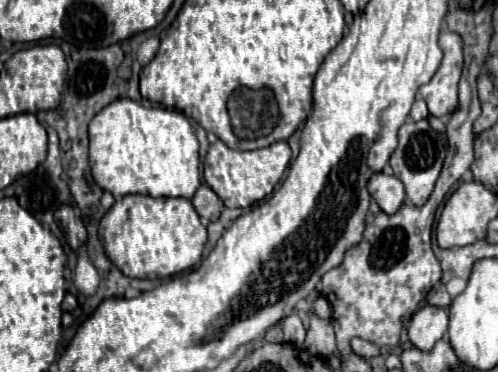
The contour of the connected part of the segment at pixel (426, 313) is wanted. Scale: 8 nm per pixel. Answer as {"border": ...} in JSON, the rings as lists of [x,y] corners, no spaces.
{"border":[[[425,304],[423,308],[419,308],[411,322],[409,322],[409,340],[413,342],[415,348],[419,350],[431,350],[435,346],[437,340],[443,338],[443,334],[447,332],[447,310],[439,308],[439,306],[431,306]]]}

